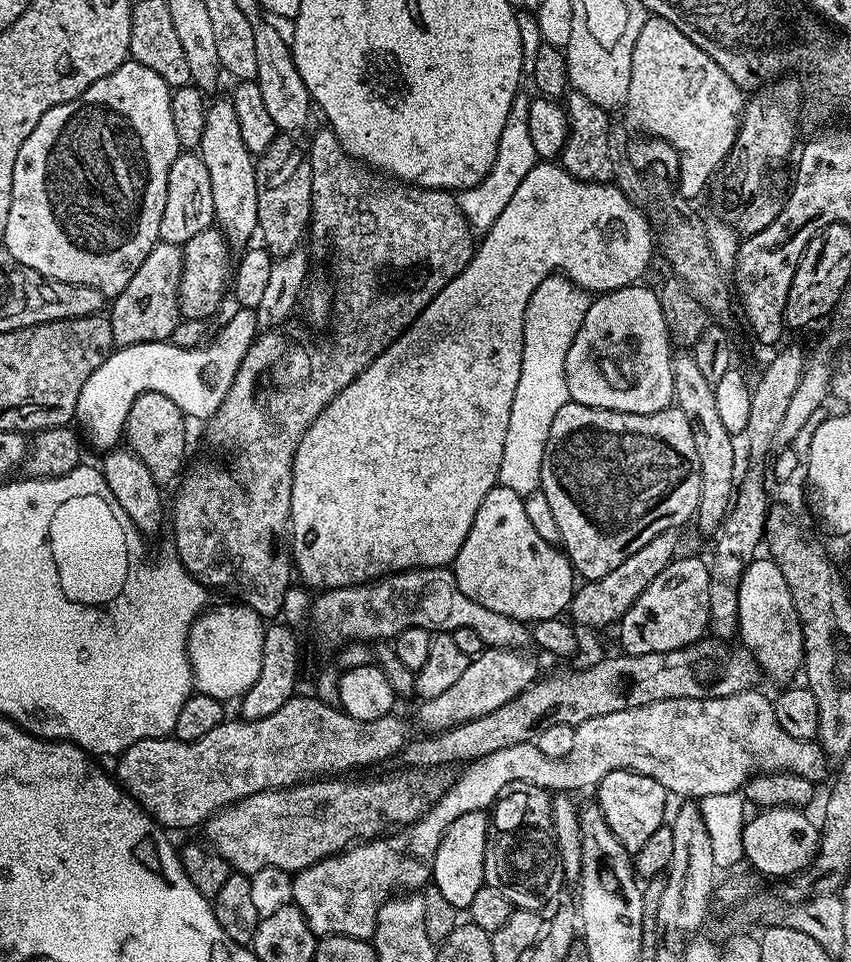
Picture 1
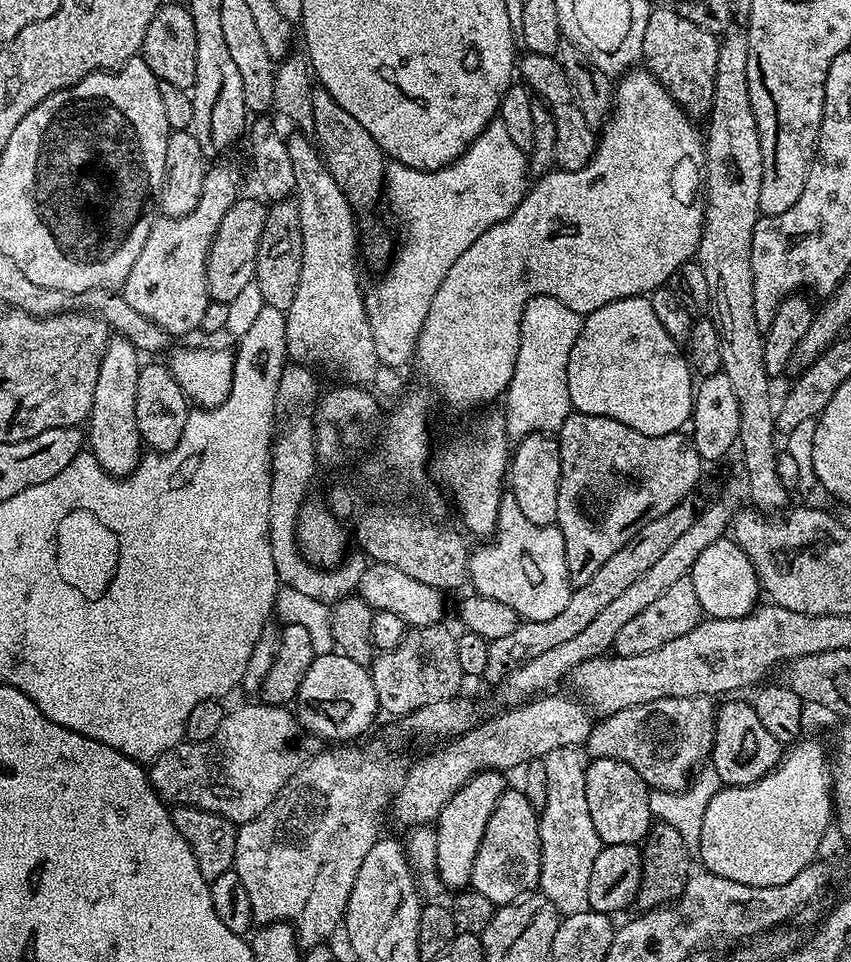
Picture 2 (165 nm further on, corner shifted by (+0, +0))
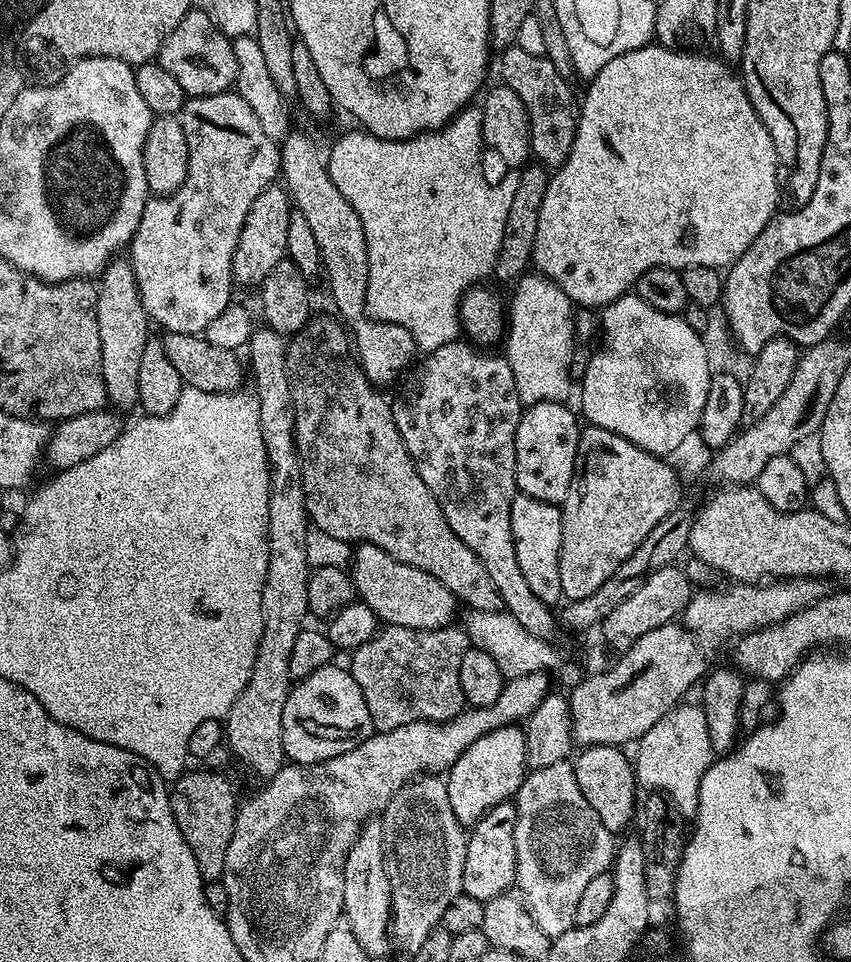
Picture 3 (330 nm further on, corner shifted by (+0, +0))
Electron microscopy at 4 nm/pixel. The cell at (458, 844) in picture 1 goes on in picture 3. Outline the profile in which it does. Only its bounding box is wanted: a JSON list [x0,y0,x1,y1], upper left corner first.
[446,724,526,826]

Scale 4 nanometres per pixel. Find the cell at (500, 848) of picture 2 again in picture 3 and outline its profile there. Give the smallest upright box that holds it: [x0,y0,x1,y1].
[462,802,518,901]

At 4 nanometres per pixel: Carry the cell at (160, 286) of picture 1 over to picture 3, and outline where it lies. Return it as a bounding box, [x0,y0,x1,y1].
[130,90,281,336]

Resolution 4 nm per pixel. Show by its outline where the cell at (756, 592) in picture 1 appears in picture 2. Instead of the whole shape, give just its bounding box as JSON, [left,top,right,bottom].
[688,536,760,619]

